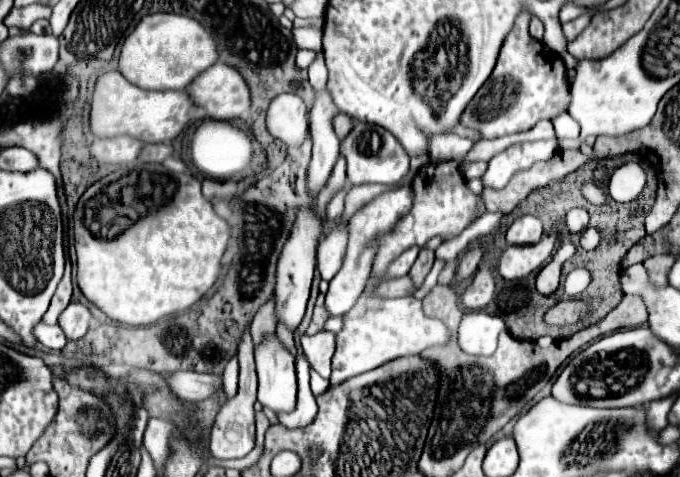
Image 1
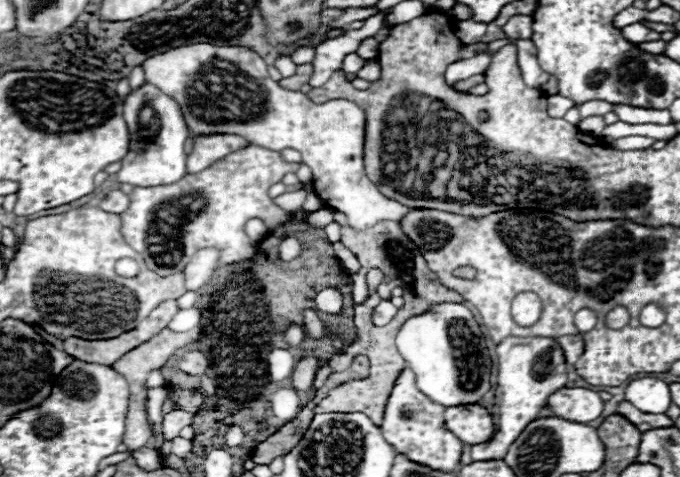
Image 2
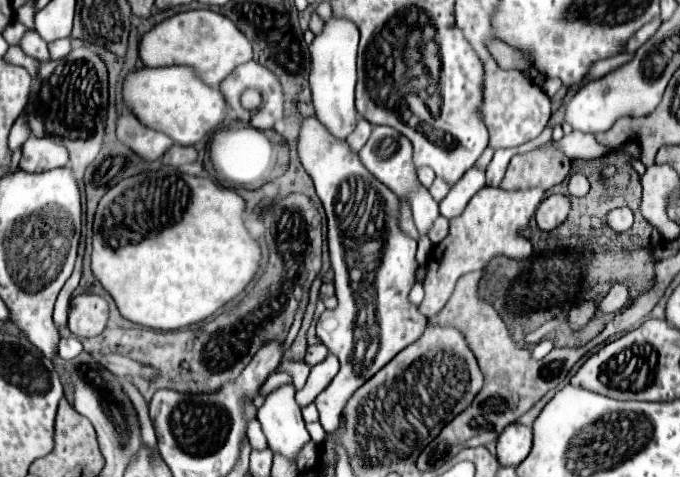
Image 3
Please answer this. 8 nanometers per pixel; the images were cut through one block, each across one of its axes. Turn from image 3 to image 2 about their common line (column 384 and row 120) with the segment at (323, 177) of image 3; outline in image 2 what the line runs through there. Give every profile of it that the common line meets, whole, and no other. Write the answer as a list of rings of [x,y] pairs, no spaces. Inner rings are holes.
[[[184,44],[184,48],[172,48],[172,52],[148,58],[144,74],[146,82],[158,86],[182,106],[192,136],[228,132],[244,136],[266,150],[298,150],[302,162],[312,170],[314,192],[326,206],[348,216],[354,230],[366,230],[380,220],[400,220],[412,210],[386,198],[364,172],[366,118],[362,108],[344,98],[314,104],[302,92],[280,88],[268,76],[264,60],[250,48]],[[216,56],[228,64],[212,64]]]

